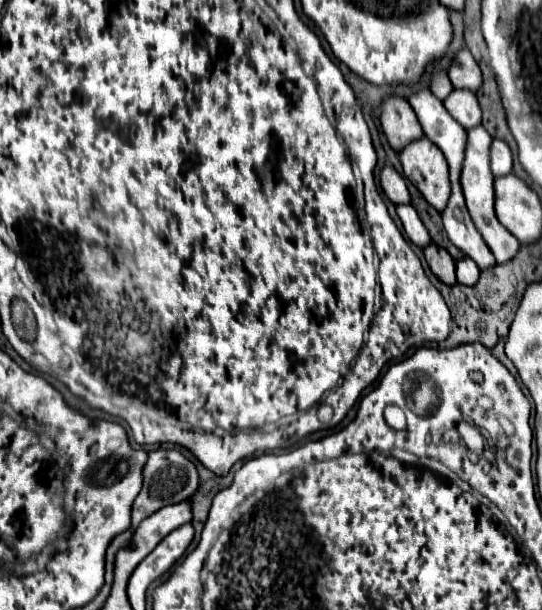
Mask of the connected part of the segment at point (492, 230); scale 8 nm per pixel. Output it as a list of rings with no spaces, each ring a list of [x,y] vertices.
[[[482,125],[474,127],[472,131],[466,131],[466,151],[464,151],[464,167],[460,173],[460,183],[462,183],[468,213],[472,215],[472,223],[480,231],[484,243],[492,251],[492,255],[496,257],[496,263],[506,263],[518,253],[520,243],[512,237],[512,233],[508,233],[498,223],[498,219],[494,215],[494,177],[490,171],[490,143],[492,143],[492,137],[488,135],[488,131]]]

